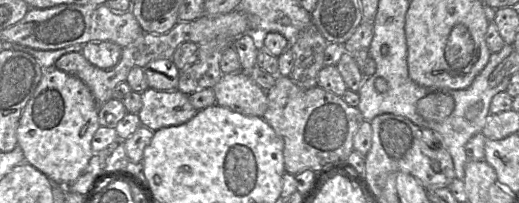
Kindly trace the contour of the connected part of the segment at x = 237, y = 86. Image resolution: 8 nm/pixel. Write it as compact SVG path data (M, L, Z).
M241 71L223 74L213 91L217 105L245 116L263 117L268 107L267 91Z

